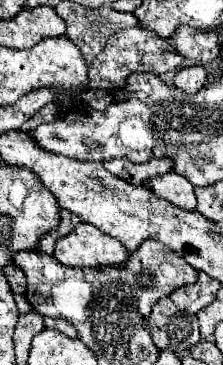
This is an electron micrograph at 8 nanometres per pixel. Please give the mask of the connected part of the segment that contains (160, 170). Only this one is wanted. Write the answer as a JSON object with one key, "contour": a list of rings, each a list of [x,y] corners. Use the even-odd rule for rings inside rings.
{"contour":[[[162,157],[162,159],[150,159],[146,163],[130,163],[126,159],[112,159],[108,163],[104,163],[104,167],[108,167],[108,171],[112,171],[114,175],[120,175],[122,179],[128,179],[130,183],[136,185],[144,185],[148,183],[152,177],[156,175],[164,175],[172,171],[172,159],[170,157]]]}

